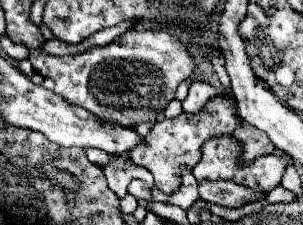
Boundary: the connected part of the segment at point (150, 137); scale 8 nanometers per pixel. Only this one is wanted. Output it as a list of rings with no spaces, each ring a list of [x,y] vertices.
[[[215,96],[211,98],[197,114],[187,114],[183,112],[181,116],[173,118],[173,120],[163,120],[157,122],[151,132],[145,136],[143,144],[139,148],[133,148],[127,158],[133,160],[133,164],[147,168],[153,178],[155,178],[155,186],[167,194],[173,194],[179,190],[181,186],[181,172],[183,168],[193,168],[199,160],[201,160],[201,146],[205,144],[205,140],[209,138],[217,138],[229,134],[233,136],[237,142],[241,142],[241,154],[237,158],[237,164],[251,164],[253,160],[257,160],[259,156],[267,156],[273,154],[275,146],[271,144],[271,140],[267,138],[265,132],[249,126],[247,122],[243,122],[237,114],[235,114],[235,102],[227,96]]]

